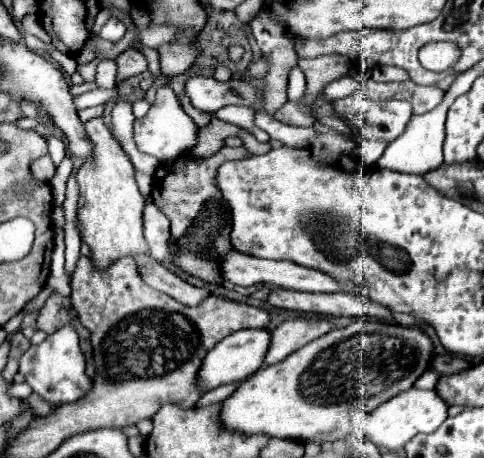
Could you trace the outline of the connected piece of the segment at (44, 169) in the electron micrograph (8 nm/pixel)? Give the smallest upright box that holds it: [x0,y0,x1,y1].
[32,156,56,180]

